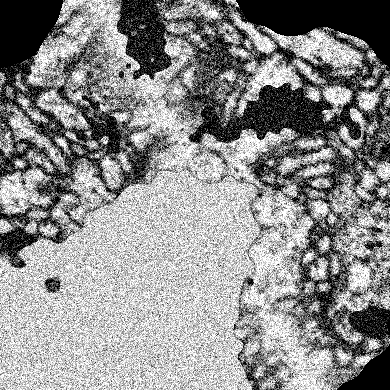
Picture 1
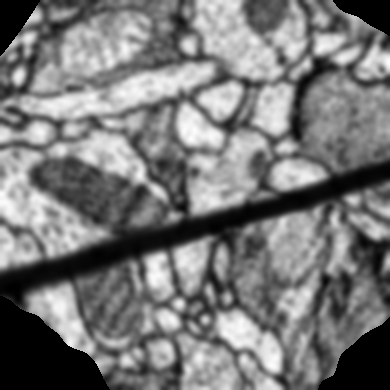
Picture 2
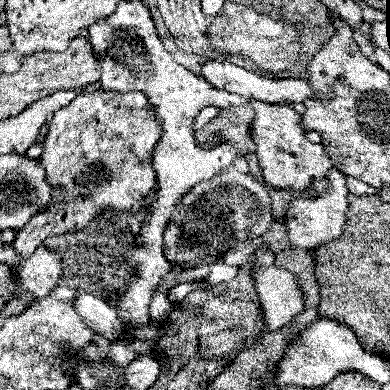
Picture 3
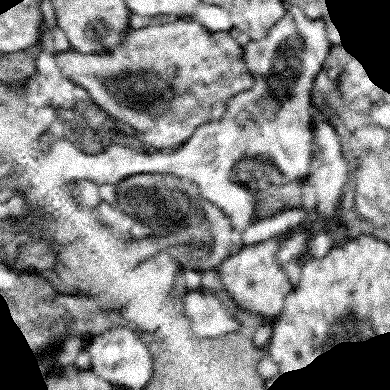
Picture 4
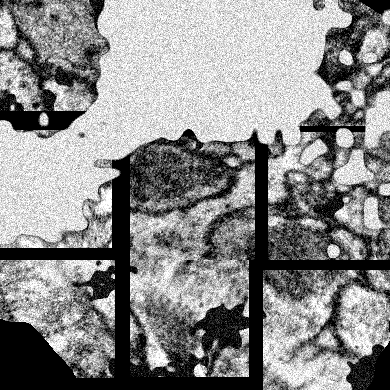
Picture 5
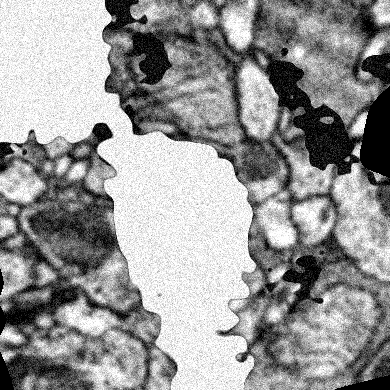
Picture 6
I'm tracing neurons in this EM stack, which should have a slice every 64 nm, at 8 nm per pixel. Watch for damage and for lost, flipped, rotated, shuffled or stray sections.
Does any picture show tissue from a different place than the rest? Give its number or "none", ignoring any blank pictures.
1

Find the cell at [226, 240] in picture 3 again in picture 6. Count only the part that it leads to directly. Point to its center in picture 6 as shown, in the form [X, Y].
[248, 174]

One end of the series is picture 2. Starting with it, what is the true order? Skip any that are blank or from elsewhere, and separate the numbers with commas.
2, 6, 5, 4, 3

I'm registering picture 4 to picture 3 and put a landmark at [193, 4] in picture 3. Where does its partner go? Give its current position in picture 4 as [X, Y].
[372, 103]

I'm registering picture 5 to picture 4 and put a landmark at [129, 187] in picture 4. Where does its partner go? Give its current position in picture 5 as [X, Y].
[210, 172]

